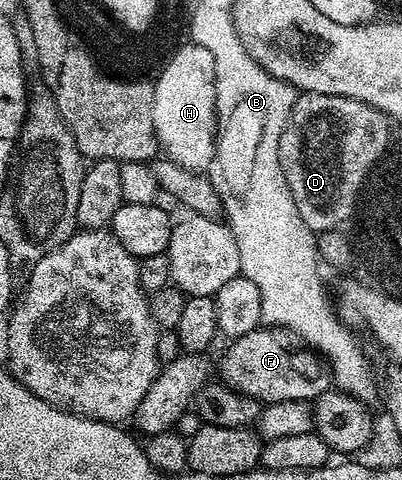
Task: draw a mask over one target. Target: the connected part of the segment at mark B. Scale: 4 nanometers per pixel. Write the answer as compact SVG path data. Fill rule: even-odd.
M200 16L193 17L188 21L188 28L192 37L193 45L200 48L208 48L208 52L212 52L212 64L216 72L216 112L218 113L218 138L214 141L214 158L210 161L208 175L212 187L212 194L215 199L222 201L222 210L226 213L224 217L225 225L230 227L233 234L238 251L240 252L240 274L241 277L252 280L252 284L256 284L256 288L260 288L260 300L262 301L262 321L267 327L281 328L289 332L295 339L301 340L315 354L326 359L332 375L332 382L339 391L349 392L353 397L359 400L367 400L374 394L374 374L370 371L370 362L362 355L352 335L348 334L344 329L343 323L336 315L335 307L326 299L326 290L322 287L322 278L318 275L320 269L320 259L317 244L315 242L315 231L308 228L308 224L304 224L304 220L300 216L300 212L296 208L296 204L292 200L292 196L288 192L288 184L284 180L284 172L280 168L280 136L284 132L284 128L288 124L288 116L294 107L296 91L293 86L282 80L276 80L276 76L272 76L268 72L264 72L264 68L260 68L260 64L256 64L256 60L252 60L252 56L248 56L248 52L244 48L244 44L236 46L236 50L228 50L226 42L224 42L224 16Z

